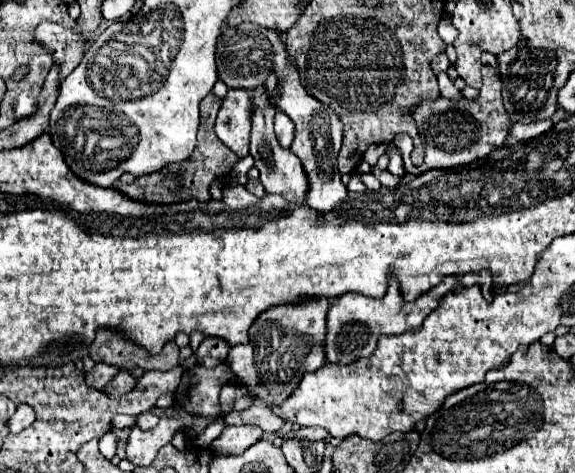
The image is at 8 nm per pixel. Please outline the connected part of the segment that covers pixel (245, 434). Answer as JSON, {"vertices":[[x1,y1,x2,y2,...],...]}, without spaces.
{"vertices":[[227,425,219,439,211,443,213,451,219,455,235,455,249,449,261,439,261,429,257,425]]}

